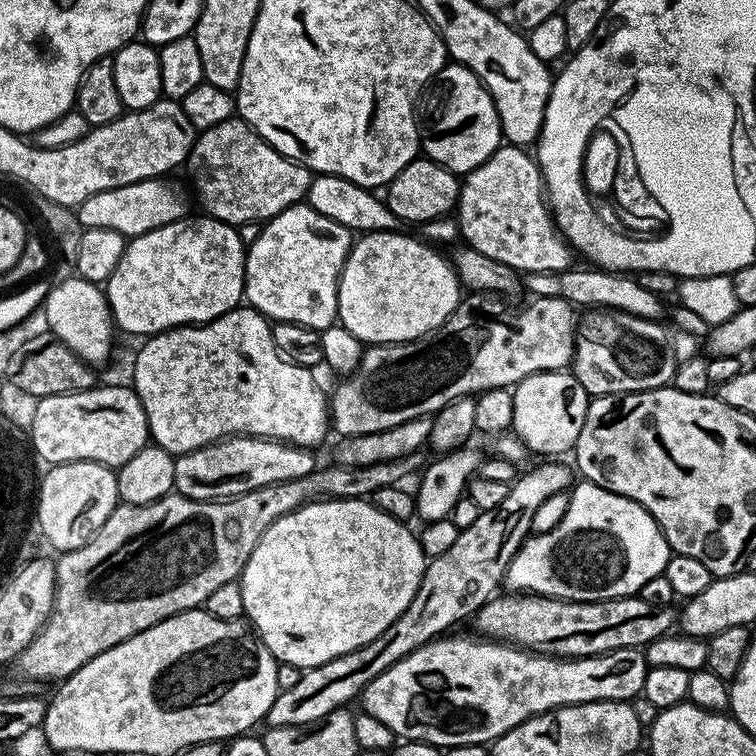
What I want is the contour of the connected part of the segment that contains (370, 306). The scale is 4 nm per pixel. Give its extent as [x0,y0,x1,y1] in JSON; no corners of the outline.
[338,230,462,345]

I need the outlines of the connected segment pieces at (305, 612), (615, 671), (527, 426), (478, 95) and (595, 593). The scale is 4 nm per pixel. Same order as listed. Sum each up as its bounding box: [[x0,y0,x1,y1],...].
[[238,498,426,670],[358,634,649,750],[511,371,590,458],[418,62,502,174],[506,482,670,600]]

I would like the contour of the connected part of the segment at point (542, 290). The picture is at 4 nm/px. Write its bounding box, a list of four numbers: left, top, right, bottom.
[522,268,663,321]

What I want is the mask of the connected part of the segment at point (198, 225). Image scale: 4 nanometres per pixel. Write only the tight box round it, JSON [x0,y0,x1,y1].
[106,215,245,338]

